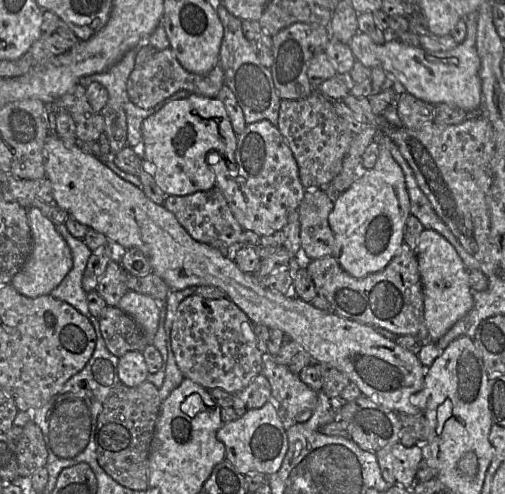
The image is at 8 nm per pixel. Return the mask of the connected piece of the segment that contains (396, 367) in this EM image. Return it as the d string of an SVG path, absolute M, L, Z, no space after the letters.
M51 134L48 136L44 145L44 159L45 159L45 171L46 178L51 182L53 188L54 204L65 210L70 216L78 220L80 223L86 225L88 228L92 228L102 234L104 234L108 241L112 243L118 249L137 248L139 249L148 259L152 272L159 276L170 288L170 290L184 290L188 287L193 286L214 286L221 289L228 299L230 299L241 311L243 311L247 317L254 324L265 325L268 328L276 328L281 330L287 335L288 338L292 339L299 344L300 349L306 351L314 363L329 363L336 367L338 370L343 372L351 382L355 383L360 389L363 396L370 398L372 401L390 409L396 413L404 414L418 414L420 409L411 402L411 397L419 392L424 383L424 365L420 362L417 355L408 351L407 349L399 346L395 341L389 340L386 337L376 332L373 326L365 325L357 321L344 318L334 312L324 312L315 308L311 302L304 302L302 299L295 297L295 291L291 285L286 294L282 294L276 291L272 291L265 286L262 286L252 274L242 272L233 260L233 255L230 253L229 258L224 257L217 249L211 247L209 244L201 243L193 239L189 233L180 225L175 215L168 211L164 205L157 204L150 200L142 191L142 189L134 186L130 182L127 182L116 175L110 170L98 157L94 157L86 154L80 146L77 144L73 147L66 147L63 142L56 136Z

